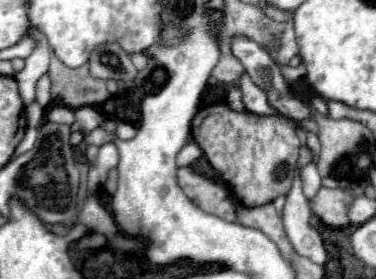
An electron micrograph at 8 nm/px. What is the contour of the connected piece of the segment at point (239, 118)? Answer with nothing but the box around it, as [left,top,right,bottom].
[193,103,301,207]

